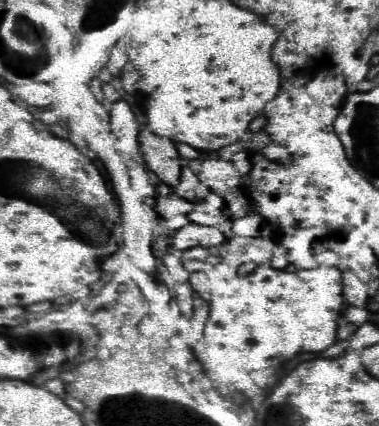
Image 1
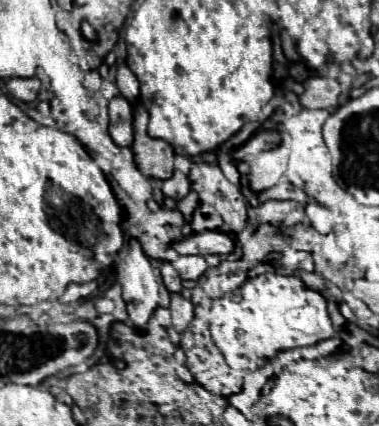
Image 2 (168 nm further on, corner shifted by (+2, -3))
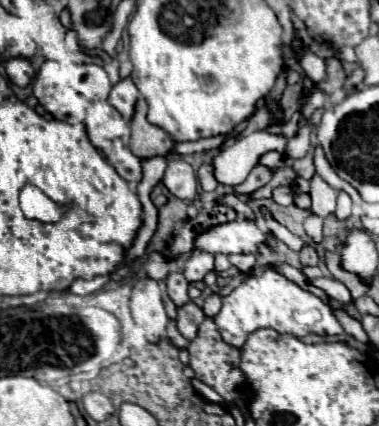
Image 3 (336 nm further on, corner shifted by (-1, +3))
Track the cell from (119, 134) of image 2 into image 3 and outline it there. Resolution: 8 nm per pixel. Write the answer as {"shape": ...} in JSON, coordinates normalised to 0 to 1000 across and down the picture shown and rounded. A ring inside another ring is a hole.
{"shape":[[[317,185],[296,204],[296,218],[285,228],[285,242],[327,275],[332,289],[343,289],[343,279],[348,279],[359,237],[364,237],[364,209],[348,195],[348,185]]]}

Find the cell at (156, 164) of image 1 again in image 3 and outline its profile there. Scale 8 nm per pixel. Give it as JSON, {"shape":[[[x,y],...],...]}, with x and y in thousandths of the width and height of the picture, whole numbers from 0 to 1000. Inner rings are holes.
{"shape":[[[369,228],[359,242],[359,265],[354,265],[348,289],[343,289],[343,303],[348,303],[343,354],[364,373],[401,373],[417,364],[438,369],[454,359],[459,331],[422,298],[385,284],[385,256],[391,256],[391,246]]]}

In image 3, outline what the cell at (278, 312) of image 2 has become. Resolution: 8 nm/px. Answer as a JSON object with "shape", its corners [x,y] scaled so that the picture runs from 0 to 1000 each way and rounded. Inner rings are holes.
{"shape":[[[723,631],[697,636],[686,650],[654,650],[654,660],[628,669],[607,692],[586,697],[586,725],[565,754],[586,796],[617,815],[644,815],[654,786],[681,772],[723,772],[734,782],[760,782],[776,791],[802,791],[818,782],[850,791],[908,782],[902,763],[887,754],[876,725],[860,711],[850,711],[818,683],[792,678],[781,664],[760,660]]]}

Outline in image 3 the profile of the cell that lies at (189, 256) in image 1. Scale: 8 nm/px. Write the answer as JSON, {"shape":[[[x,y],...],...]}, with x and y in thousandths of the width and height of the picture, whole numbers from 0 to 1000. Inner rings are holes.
{"shape":[[[512,585],[491,608],[485,608],[485,650],[496,660],[533,660],[544,641],[565,636],[565,599]]]}

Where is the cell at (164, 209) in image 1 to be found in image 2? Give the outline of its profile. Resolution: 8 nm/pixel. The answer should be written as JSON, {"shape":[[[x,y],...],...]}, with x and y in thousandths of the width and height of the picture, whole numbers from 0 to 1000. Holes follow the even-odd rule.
{"shape":[[[515,453],[493,458],[488,467],[478,467],[478,472],[467,477],[467,486],[472,486],[472,495],[478,495],[488,509],[499,509],[499,505],[515,495],[515,486],[520,486],[520,458],[515,458]]]}

